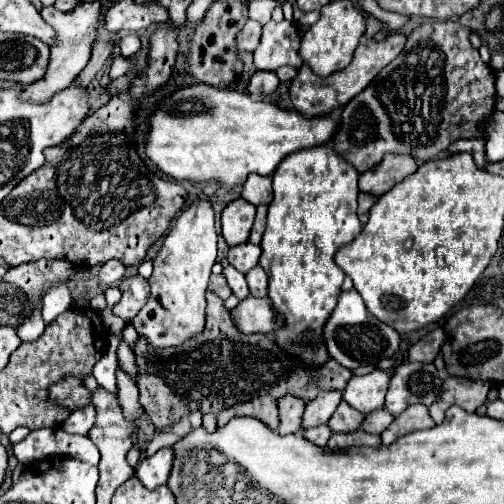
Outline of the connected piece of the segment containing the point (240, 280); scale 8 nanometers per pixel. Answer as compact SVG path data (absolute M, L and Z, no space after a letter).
M226 264L226 266L224 266L224 276L226 276L232 292L234 292L240 300L244 300L244 298L250 296L250 290L248 290L248 284L246 284L244 274L240 274L236 268L232 268L232 266Z

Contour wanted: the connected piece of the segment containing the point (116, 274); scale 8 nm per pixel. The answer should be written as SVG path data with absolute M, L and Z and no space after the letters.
M108 260L100 270L98 270L98 282L102 284L102 288L110 288L116 286L122 278L124 278L126 266L120 264L120 260Z

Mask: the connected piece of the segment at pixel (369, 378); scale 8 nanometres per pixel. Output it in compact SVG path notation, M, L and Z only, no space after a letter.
M372 370L366 376L352 376L346 390L344 400L360 410L360 412L372 412L376 408L384 406L384 396L388 390L388 374L382 370Z

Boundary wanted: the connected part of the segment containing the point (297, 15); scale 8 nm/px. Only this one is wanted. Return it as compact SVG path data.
M294 8L294 20L300 26L312 26L318 20L318 12L302 12L300 8Z

